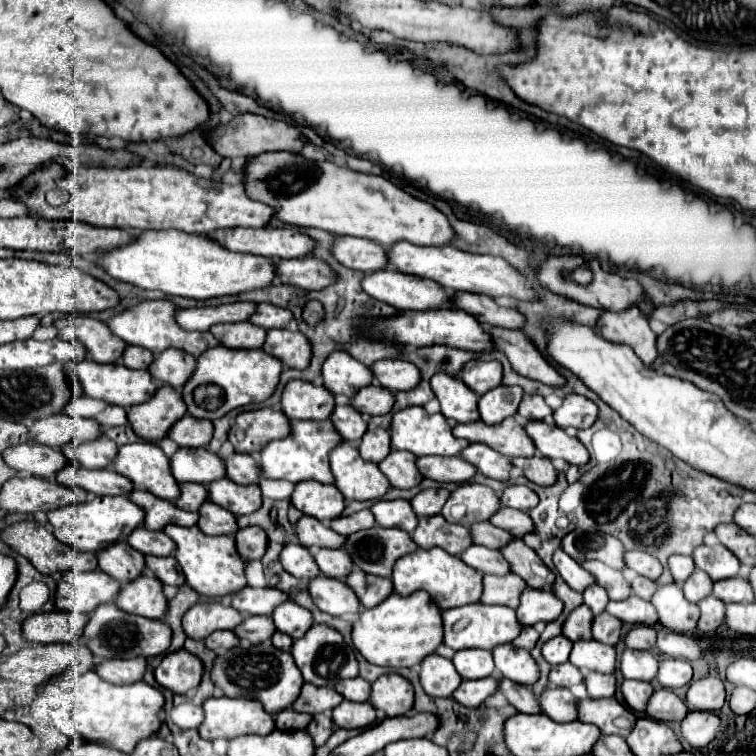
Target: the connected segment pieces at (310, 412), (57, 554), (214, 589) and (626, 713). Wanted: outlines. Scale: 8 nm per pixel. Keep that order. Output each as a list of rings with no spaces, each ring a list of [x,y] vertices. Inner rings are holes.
[[[289,381],[281,395],[281,411],[289,419],[315,419],[315,421],[327,419],[333,407],[335,407],[335,401],[333,401],[331,391],[327,391],[325,387],[315,387],[309,381]]]
[[[19,521],[19,523],[13,523],[13,525],[5,527],[1,531],[1,541],[5,545],[9,545],[13,551],[17,551],[19,555],[27,557],[35,565],[35,569],[41,571],[43,575],[53,575],[59,569],[65,571],[65,569],[71,569],[71,567],[77,569],[77,571],[97,569],[97,555],[95,553],[79,553],[75,549],[69,549],[69,545],[57,541],[51,531],[47,531],[43,525],[35,525],[33,521]]]
[[[165,525],[163,529],[177,545],[173,557],[181,565],[181,571],[187,579],[187,585],[191,585],[197,593],[207,597],[219,597],[219,595],[231,595],[239,589],[243,589],[245,583],[245,563],[239,557],[235,549],[235,539],[229,535],[221,537],[209,537],[201,533],[197,527],[181,527],[181,525]]]
[[[615,697],[609,699],[581,699],[577,701],[577,715],[583,723],[597,725],[605,735],[627,737],[637,721],[635,713],[621,705]]]

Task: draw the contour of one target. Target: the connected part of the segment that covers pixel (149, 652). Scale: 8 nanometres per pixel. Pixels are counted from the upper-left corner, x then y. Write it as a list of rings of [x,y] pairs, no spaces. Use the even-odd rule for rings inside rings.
[[[113,603],[99,605],[89,619],[89,625],[83,631],[81,643],[91,649],[91,653],[99,659],[109,659],[109,657],[121,657],[121,659],[131,659],[137,655],[143,657],[155,657],[167,651],[171,645],[171,629],[165,621],[161,619],[147,619],[139,615],[125,613],[117,609]]]

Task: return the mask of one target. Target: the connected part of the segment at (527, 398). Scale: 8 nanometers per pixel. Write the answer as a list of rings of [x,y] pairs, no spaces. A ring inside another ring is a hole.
[[[525,393],[523,395],[523,399],[521,399],[521,403],[519,403],[519,411],[517,411],[521,417],[525,417],[525,419],[549,419],[551,417],[551,413],[553,413],[553,409],[551,407],[547,407],[547,403],[543,401],[543,397],[541,395],[529,395],[529,393]]]

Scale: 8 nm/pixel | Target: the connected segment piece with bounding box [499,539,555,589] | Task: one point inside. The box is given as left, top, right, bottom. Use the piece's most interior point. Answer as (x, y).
(523, 561)

